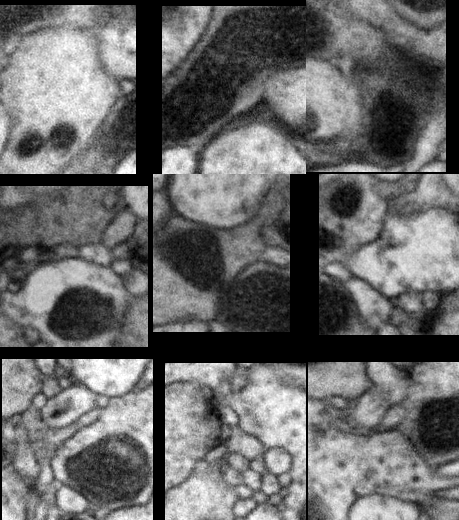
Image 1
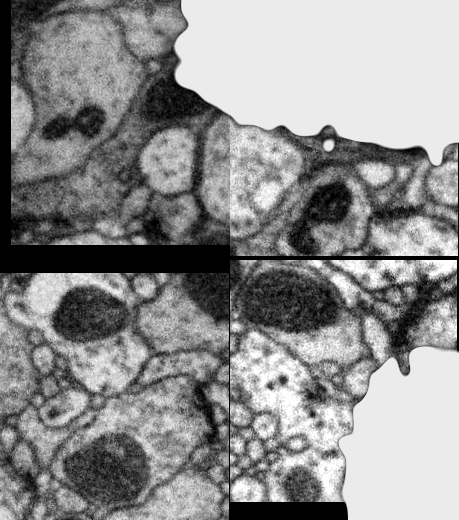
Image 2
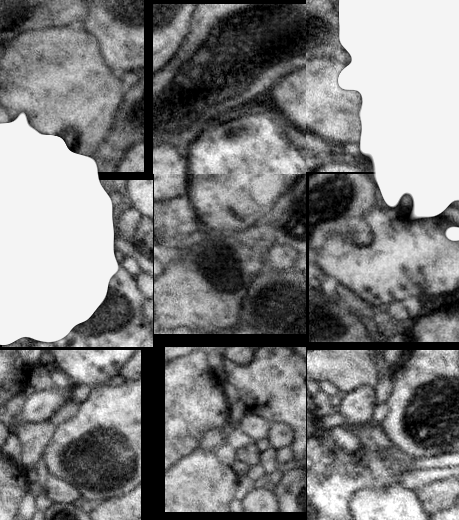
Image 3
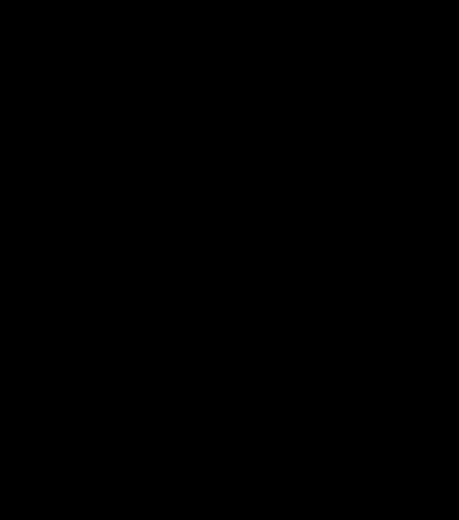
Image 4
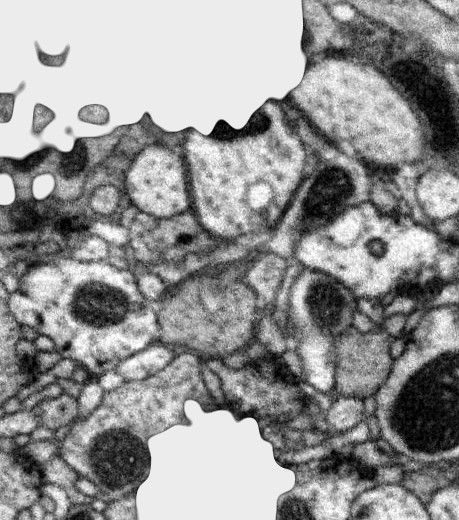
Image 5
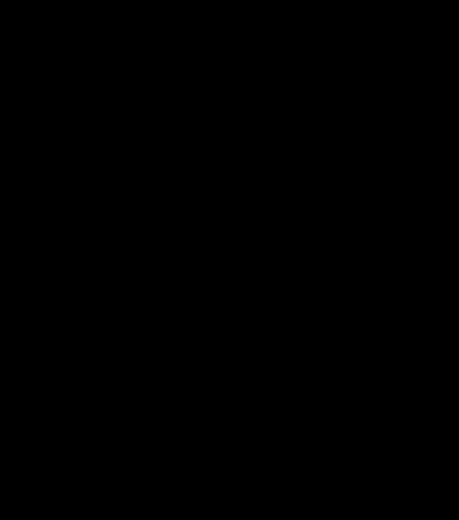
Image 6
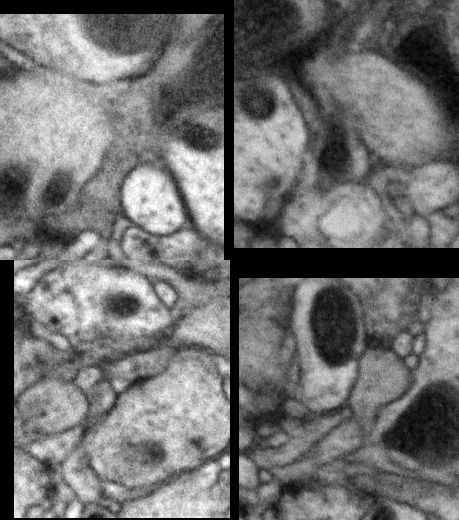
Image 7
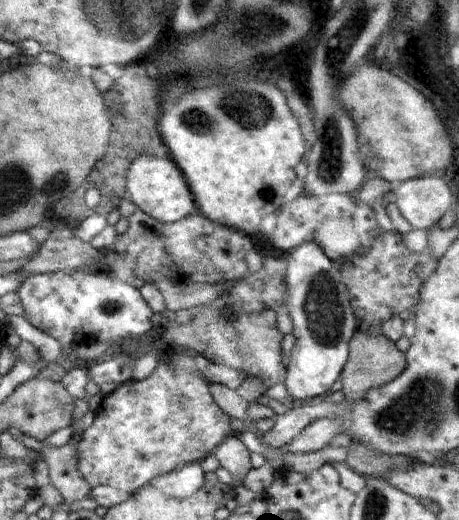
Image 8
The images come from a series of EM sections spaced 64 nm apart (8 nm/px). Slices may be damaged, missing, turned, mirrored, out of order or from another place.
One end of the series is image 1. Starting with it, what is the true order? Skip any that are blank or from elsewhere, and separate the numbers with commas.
1, 2, 3, 5, 7, 8

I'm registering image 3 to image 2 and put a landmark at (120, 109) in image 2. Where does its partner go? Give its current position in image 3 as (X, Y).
(99, 122)

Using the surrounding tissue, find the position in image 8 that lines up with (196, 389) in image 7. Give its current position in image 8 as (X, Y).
(183, 391)

